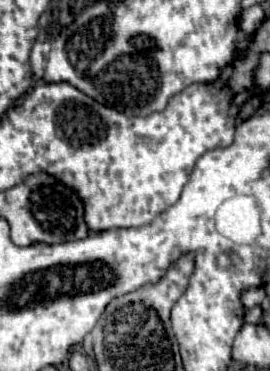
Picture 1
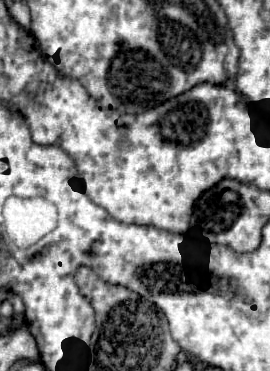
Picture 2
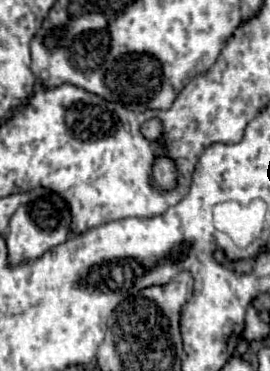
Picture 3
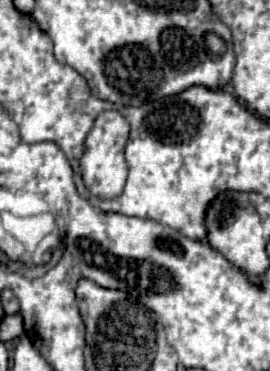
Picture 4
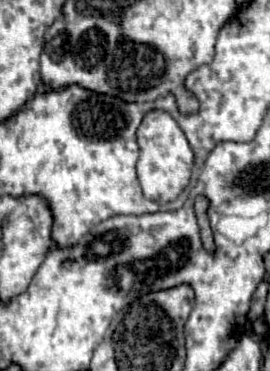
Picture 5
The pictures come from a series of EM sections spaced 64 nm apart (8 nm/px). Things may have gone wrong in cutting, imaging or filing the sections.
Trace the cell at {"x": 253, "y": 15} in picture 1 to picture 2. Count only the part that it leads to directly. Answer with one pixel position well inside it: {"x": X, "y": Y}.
{"x": 19, "y": 12}

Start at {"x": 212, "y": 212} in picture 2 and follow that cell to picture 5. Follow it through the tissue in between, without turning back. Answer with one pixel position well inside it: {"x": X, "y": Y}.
{"x": 22, "y": 242}

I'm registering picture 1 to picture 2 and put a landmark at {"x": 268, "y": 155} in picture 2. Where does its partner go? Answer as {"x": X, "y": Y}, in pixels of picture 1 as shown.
{"x": 1, "y": 155}

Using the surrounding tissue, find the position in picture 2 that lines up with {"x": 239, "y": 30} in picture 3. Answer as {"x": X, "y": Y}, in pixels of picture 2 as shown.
{"x": 33, "y": 32}

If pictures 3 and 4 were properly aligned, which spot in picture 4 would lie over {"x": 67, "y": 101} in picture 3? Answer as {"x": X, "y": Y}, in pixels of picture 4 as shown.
{"x": 202, "y": 102}

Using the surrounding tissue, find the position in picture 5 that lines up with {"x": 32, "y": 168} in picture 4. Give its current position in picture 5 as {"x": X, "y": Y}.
{"x": 238, "y": 167}

